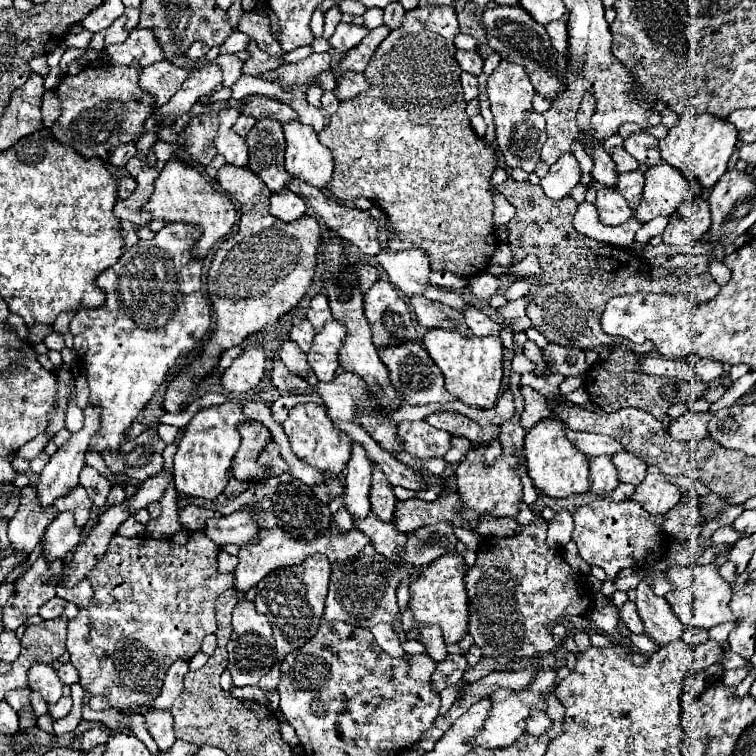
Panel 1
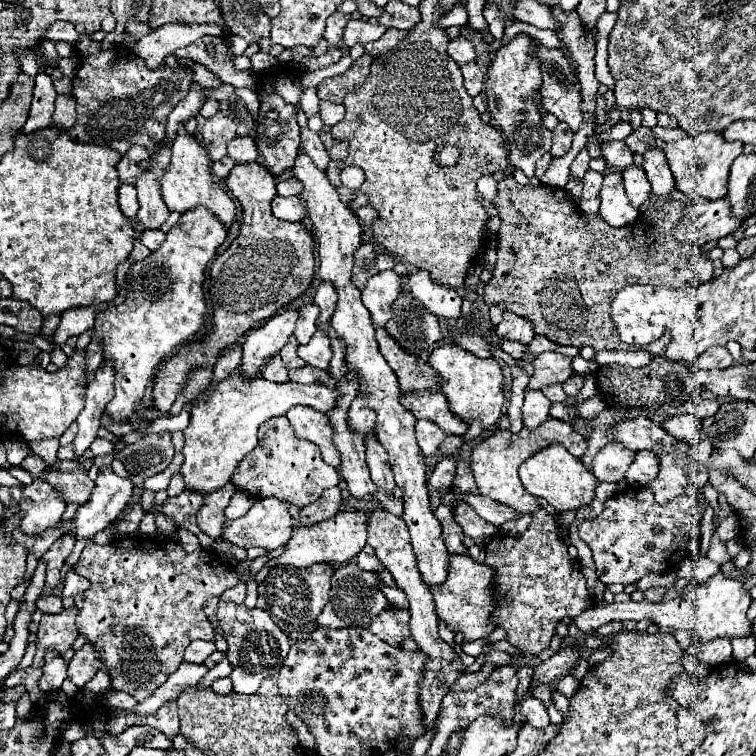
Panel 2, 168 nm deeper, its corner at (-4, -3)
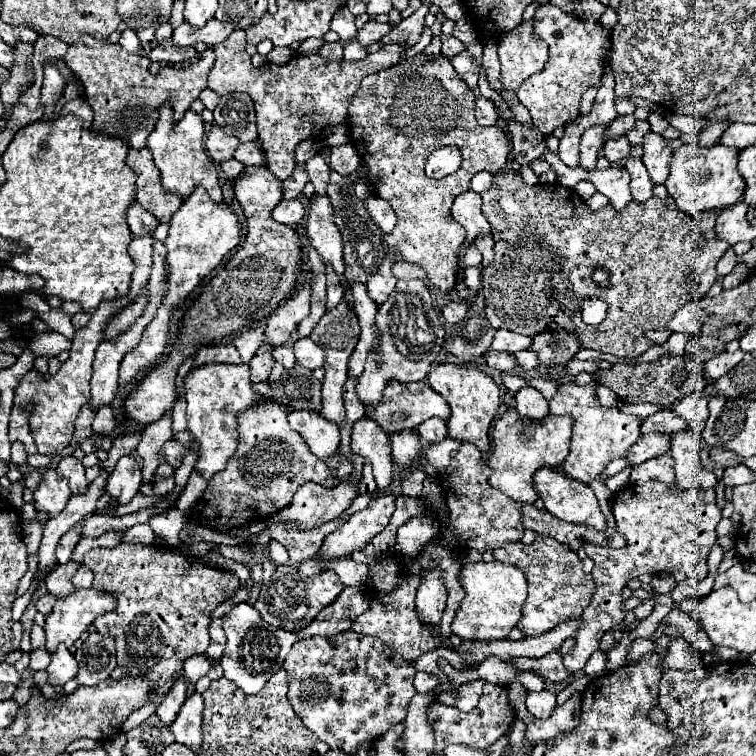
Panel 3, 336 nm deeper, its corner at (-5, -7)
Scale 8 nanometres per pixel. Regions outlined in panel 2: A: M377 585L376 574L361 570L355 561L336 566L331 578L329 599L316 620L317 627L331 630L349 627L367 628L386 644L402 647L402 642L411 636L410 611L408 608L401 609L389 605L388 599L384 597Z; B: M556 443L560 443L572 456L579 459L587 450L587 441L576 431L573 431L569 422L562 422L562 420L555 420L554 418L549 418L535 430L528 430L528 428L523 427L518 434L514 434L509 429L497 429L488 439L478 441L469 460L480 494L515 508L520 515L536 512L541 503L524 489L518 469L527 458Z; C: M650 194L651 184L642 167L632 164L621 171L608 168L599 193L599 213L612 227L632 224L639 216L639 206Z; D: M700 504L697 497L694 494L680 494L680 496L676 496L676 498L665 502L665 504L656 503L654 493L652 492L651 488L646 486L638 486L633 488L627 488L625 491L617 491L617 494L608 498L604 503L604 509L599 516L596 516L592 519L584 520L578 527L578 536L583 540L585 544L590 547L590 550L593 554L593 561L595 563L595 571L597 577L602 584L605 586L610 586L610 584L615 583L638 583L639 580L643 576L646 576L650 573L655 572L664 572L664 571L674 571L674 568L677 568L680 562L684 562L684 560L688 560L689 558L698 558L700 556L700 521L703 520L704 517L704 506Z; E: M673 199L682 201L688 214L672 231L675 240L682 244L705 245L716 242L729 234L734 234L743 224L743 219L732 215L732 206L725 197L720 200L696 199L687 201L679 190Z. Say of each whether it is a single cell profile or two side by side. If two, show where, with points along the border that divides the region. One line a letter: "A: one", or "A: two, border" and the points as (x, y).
A: two, border (389, 606), (381, 610), (368, 623), (368, 628)
B: one
C: two, border (621, 171), (620, 174), (626, 197), (637, 209)
D: one
E: one

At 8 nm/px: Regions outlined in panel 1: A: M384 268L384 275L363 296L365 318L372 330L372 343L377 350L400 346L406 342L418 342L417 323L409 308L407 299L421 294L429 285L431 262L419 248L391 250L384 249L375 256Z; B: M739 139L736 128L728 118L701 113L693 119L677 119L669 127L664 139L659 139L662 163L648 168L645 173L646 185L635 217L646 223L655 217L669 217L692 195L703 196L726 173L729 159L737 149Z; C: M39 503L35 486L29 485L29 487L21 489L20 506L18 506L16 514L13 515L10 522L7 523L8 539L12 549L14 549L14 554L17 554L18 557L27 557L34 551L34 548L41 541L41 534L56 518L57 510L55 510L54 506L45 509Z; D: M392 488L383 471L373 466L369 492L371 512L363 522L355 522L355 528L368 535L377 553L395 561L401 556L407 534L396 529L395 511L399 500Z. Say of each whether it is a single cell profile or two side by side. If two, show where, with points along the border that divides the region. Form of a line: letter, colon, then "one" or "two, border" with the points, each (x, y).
A: two, border (385, 275), (396, 288), (406, 300)
B: two, border (662, 160), (674, 166), (691, 183), (702, 187), (706, 191)
C: one
D: two, border (371, 511), (379, 520), (394, 523)

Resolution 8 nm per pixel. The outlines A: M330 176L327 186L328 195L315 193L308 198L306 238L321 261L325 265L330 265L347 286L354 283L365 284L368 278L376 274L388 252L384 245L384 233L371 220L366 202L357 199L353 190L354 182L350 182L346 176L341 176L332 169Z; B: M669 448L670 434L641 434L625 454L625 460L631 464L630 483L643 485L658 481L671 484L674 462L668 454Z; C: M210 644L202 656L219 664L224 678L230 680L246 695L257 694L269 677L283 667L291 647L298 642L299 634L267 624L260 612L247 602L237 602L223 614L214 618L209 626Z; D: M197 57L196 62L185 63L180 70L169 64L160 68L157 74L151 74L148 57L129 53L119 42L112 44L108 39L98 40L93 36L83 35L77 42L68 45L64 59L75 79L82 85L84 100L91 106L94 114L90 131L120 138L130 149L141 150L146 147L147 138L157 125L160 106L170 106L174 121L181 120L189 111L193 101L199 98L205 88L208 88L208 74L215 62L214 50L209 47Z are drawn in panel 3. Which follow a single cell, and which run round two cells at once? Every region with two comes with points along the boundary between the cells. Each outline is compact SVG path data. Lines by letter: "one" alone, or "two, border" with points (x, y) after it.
A: two, border (328, 195), (333, 209), (333, 221), (340, 231), (342, 238), (343, 279)
B: two, border (667, 453), (661, 453), (656, 457), (651, 457), (630, 467)
C: two, border (222, 618), (221, 625), (225, 635), (225, 642), (218, 663)
D: one

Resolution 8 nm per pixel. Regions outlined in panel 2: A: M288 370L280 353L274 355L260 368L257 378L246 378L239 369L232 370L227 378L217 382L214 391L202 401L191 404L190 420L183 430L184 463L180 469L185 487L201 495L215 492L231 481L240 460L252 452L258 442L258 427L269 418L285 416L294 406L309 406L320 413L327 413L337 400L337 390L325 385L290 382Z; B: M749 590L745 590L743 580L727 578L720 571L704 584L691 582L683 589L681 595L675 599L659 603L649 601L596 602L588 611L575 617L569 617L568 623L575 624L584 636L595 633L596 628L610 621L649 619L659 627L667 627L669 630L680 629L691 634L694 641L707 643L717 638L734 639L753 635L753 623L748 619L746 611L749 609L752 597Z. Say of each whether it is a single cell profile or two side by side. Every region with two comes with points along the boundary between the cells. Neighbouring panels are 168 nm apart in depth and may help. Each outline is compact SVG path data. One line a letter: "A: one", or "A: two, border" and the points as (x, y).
A: two, border (259, 377), (270, 381), (289, 381)
B: one

